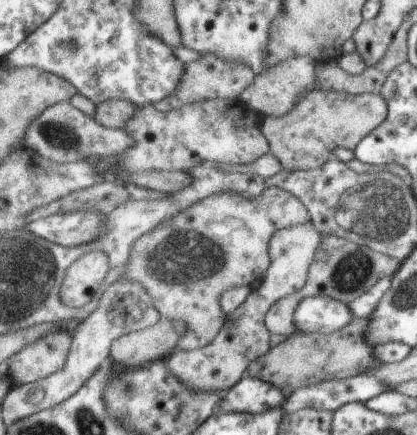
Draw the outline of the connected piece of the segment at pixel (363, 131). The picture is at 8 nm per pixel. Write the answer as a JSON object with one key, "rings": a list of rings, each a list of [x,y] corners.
{"rings":[[[317,90],[299,102],[291,113],[259,120],[259,128],[269,141],[269,153],[284,170],[312,170],[324,166],[337,147],[354,149],[387,119],[387,101],[381,94],[349,94]]]}

